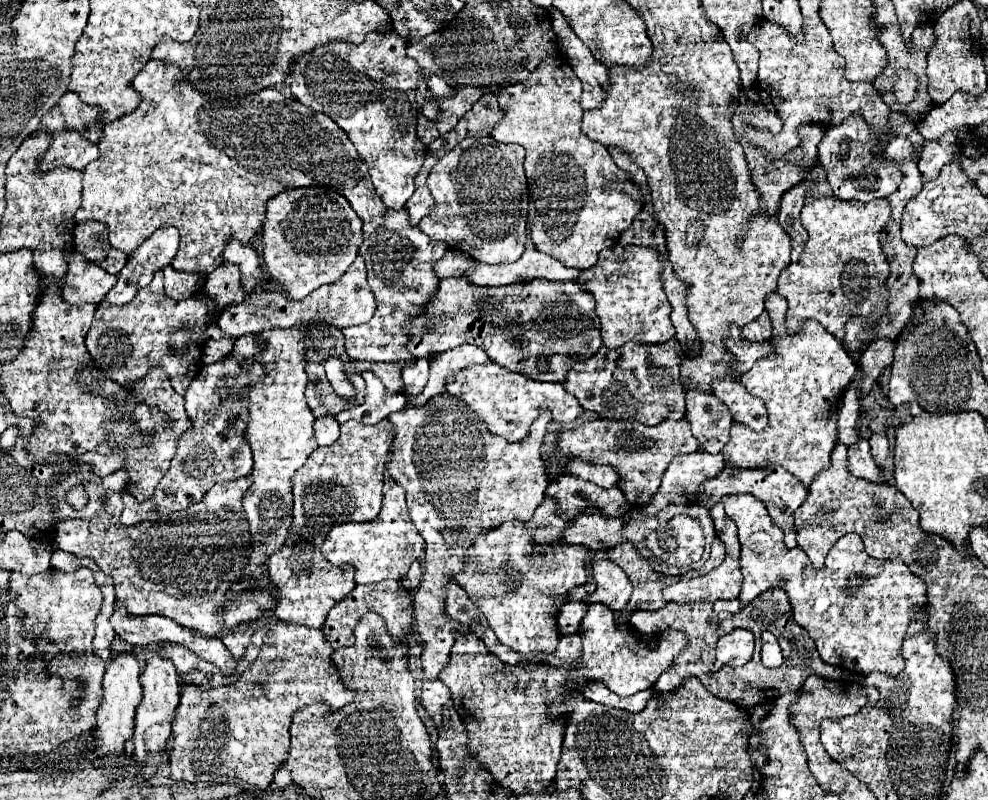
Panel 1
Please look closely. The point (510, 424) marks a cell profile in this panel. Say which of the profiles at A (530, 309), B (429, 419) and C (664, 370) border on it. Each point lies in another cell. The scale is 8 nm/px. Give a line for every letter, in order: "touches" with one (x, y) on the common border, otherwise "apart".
A: touches (524, 375)
B: touches (488, 429)
C: touches (573, 396)

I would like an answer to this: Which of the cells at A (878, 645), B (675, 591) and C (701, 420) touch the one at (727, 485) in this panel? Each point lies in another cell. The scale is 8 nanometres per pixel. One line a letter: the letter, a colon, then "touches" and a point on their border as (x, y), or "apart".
A: touches (768, 515)
B: touches (715, 503)
C: apart

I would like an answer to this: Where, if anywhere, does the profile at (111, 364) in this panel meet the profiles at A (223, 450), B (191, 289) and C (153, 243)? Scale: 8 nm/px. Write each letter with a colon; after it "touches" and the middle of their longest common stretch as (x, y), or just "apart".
A: touches (193, 379)
B: touches (168, 294)
C: touches (134, 294)

